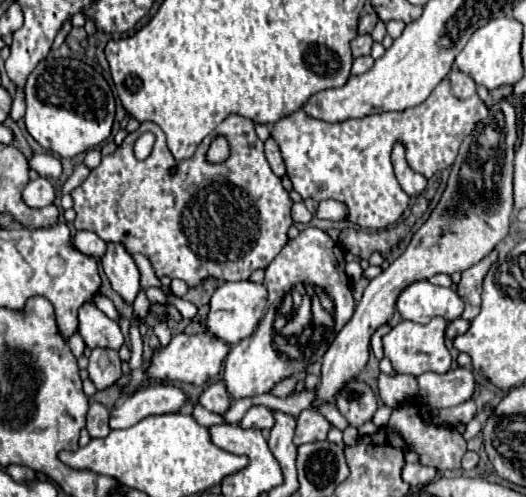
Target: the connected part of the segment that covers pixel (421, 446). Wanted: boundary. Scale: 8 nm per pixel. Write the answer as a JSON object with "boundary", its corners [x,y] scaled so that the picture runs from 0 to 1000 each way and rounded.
{"boundary":[[[779,809],[772,817],[760,817],[745,829],[738,857],[753,869],[764,873],[764,881],[772,885],[772,893],[779,897],[779,905],[798,913],[798,930],[810,938],[821,938],[837,950],[844,946],[875,946],[875,926],[886,909],[886,889],[878,881],[875,869],[867,869],[863,861],[844,861],[844,857],[825,857],[825,853],[810,853],[798,837],[798,817],[795,809]]]}

